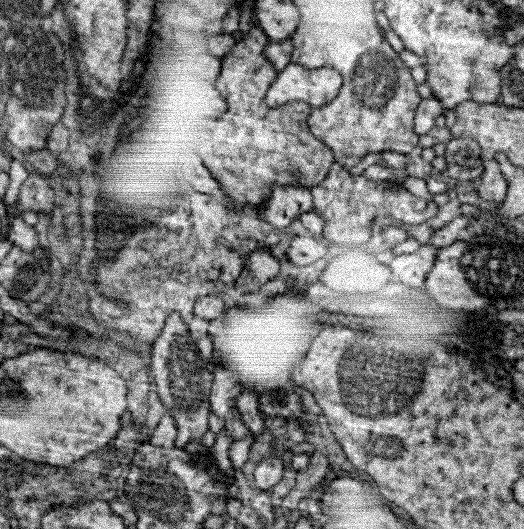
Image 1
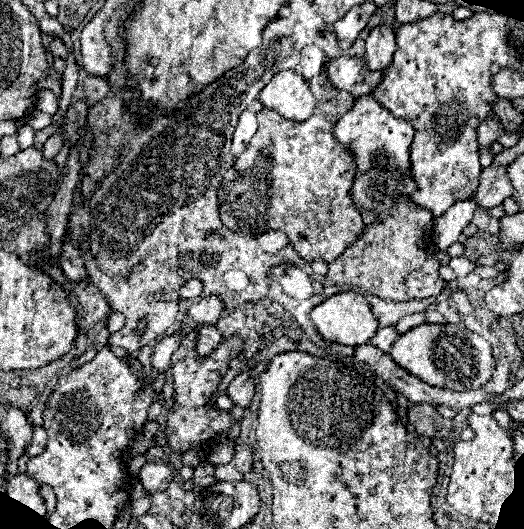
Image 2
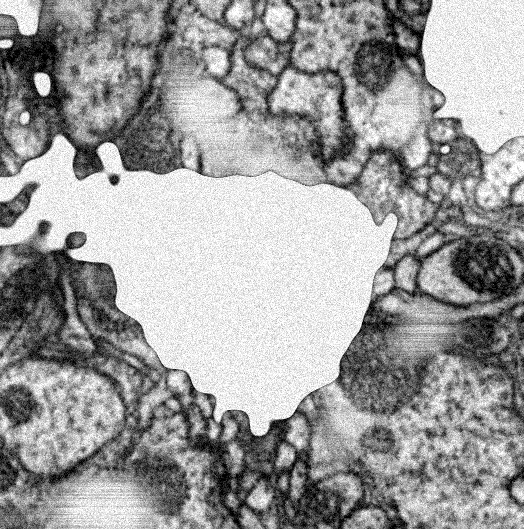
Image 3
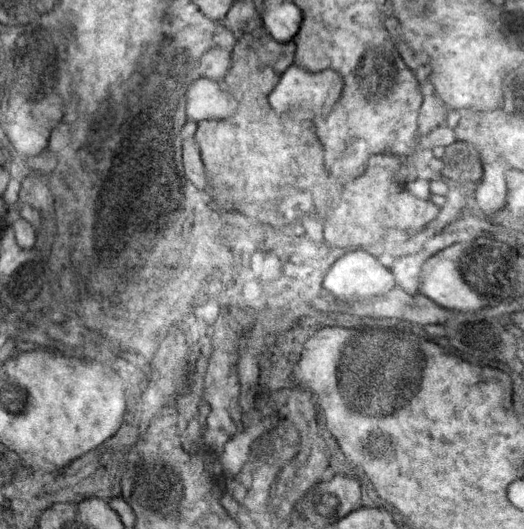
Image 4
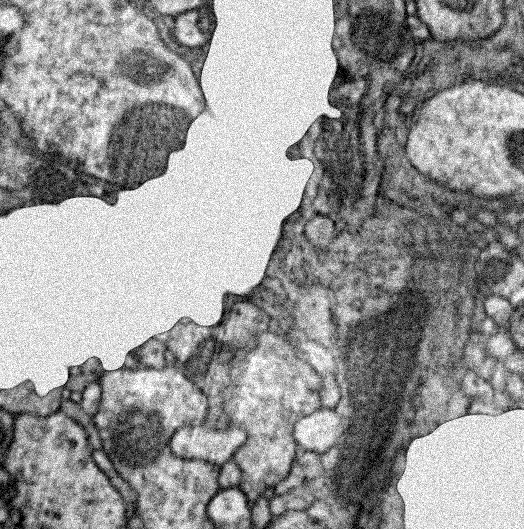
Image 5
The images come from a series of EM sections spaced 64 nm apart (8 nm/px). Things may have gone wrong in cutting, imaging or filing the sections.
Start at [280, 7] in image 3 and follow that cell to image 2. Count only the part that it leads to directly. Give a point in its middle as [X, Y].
[381, 45]

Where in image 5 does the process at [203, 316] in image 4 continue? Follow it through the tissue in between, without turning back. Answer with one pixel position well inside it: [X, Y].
[320, 232]

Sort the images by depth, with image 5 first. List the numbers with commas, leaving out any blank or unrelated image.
5, 1, 4, 3, 2

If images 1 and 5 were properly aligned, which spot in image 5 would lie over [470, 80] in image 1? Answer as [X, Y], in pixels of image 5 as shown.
[42, 435]

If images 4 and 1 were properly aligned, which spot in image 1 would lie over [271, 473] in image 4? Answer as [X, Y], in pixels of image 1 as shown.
[274, 473]

